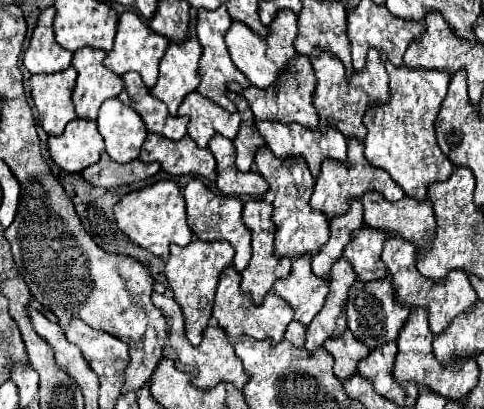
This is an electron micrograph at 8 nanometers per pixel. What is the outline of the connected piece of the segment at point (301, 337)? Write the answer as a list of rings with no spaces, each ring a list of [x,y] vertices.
[[[291,322],[285,332],[285,340],[289,340],[295,348],[303,348],[305,344],[305,328],[299,322]]]

